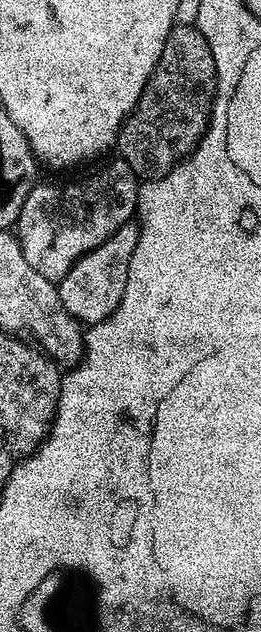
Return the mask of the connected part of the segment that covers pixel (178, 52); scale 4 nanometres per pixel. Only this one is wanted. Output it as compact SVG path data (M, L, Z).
M175 23L168 38L164 42L164 50L158 59L158 65L148 78L144 90L140 94L138 104L133 112L126 117L122 129L118 131L116 148L119 148L121 159L132 166L139 181L159 180L172 171L177 164L182 163L202 141L206 127L210 124L210 112L214 108L214 94L218 91L218 71L212 58L210 43L200 34L193 24Z

